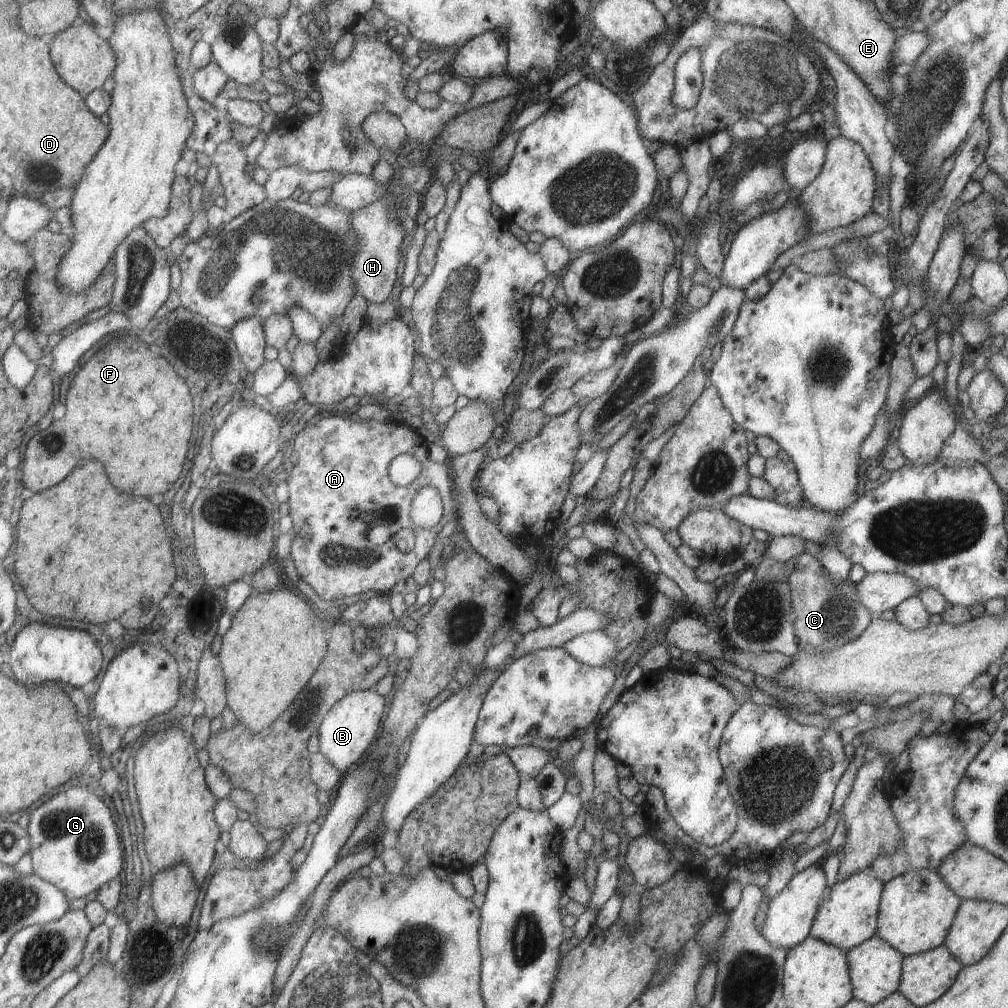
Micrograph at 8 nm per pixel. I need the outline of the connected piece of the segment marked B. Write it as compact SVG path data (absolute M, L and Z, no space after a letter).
M373 688L364 691L353 691L342 696L333 703L333 706L323 717L321 724L318 726L318 744L320 753L342 774L345 770L355 764L373 736L379 730L381 716L383 716L385 700L379 696Z

